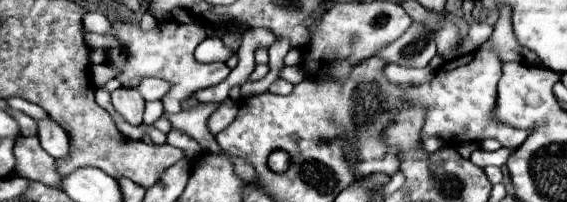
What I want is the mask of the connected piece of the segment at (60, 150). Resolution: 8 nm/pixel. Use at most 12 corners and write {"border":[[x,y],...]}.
{"border":[[53,118],[37,120],[41,146],[53,158],[69,154],[69,136]]}

